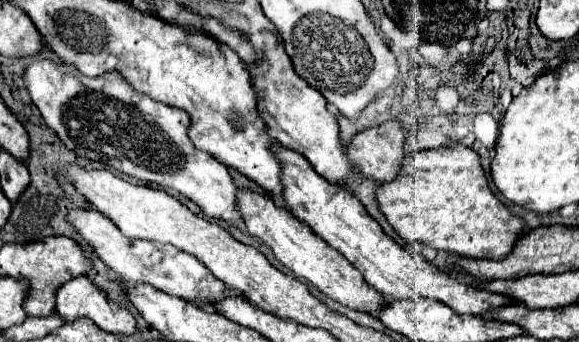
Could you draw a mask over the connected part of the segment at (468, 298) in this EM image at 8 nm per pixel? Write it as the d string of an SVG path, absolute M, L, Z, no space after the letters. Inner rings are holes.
M272 145L272 153L282 167L282 197L286 201L288 211L302 223L306 223L318 237L322 237L332 249L340 251L358 271L362 271L364 279L378 289L382 295L390 299L418 299L430 297L444 305L448 305L458 315L484 315L486 311L494 311L498 307L518 303L506 295L492 293L486 289L476 289L460 283L456 277L442 273L430 261L408 253L398 243L394 243L382 227L368 215L364 205L344 187L334 185L314 173L308 159L300 153L286 149L282 145Z

